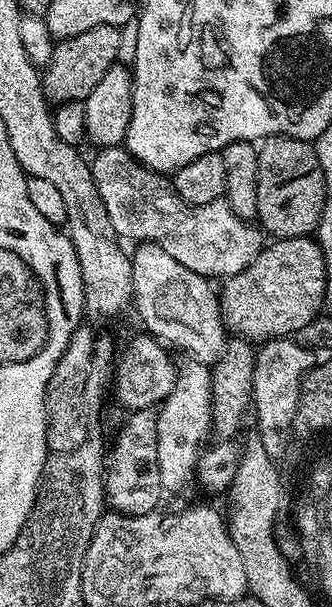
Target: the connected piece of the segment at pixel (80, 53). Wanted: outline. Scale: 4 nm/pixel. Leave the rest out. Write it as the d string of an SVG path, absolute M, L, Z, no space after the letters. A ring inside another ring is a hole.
M93 26L93 30L85 30L85 34L77 34L68 40L60 40L56 43L51 61L42 69L43 94L52 105L73 102L74 100L86 100L89 94L93 94L97 82L101 82L105 70L109 70L120 59L119 57L120 29L113 26Z

